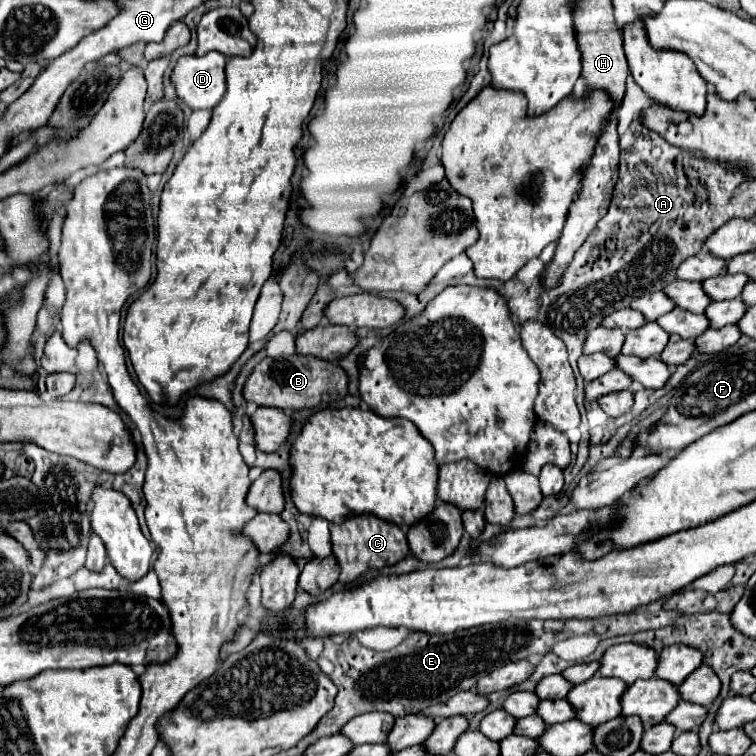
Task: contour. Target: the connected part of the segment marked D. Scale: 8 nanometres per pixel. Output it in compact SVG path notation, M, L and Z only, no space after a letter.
M210 51L204 57L180 57L172 69L172 81L190 109L214 109L226 93L226 55Z

